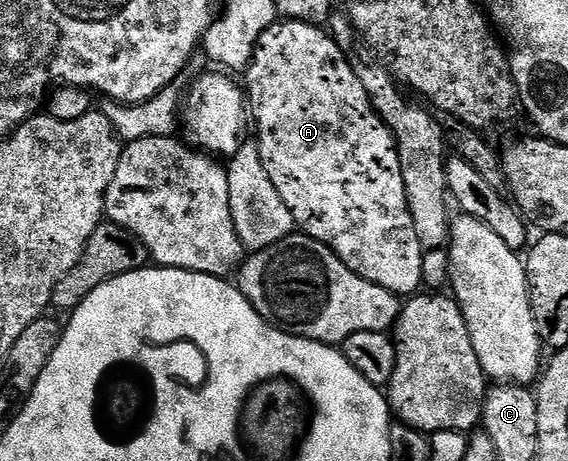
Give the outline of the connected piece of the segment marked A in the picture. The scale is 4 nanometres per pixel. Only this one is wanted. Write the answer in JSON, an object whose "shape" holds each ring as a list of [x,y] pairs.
{"shape":[[[286,20],[285,22],[271,24],[259,36],[254,55],[250,58],[250,63],[245,69],[245,72],[247,71],[246,84],[244,83],[244,100],[248,105],[248,116],[249,119],[250,116],[254,119],[254,128],[258,131],[258,149],[256,149],[258,161],[264,166],[272,186],[276,186],[276,194],[280,194],[280,198],[284,206],[290,211],[295,225],[310,239],[317,240],[319,245],[329,249],[347,272],[353,272],[361,280],[367,280],[369,284],[375,284],[399,298],[413,297],[421,289],[418,287],[422,284],[422,244],[418,241],[417,234],[414,233],[416,228],[412,223],[412,213],[406,199],[406,186],[402,179],[402,168],[397,163],[394,165],[392,161],[385,160],[385,156],[390,156],[393,152],[395,155],[395,137],[369,107],[366,107],[366,109],[356,102],[354,94],[356,84],[351,77],[349,79],[346,76],[346,60],[338,52],[340,50],[335,41],[329,35],[326,37],[321,31],[323,29],[313,23],[305,23],[301,20]]]}

